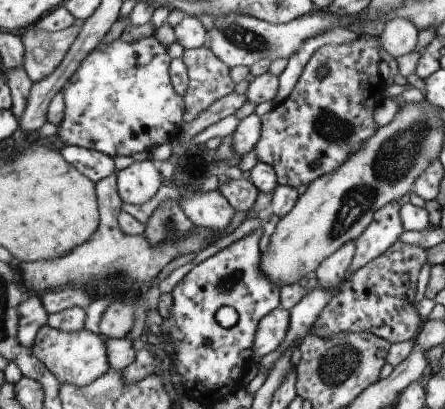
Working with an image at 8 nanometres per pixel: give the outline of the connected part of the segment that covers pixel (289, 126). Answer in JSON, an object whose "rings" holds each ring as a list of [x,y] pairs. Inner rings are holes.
{"rings":[[[363,33],[351,44],[322,45],[305,64],[298,82],[287,98],[277,104],[274,110],[261,116],[263,131],[254,151],[258,161],[274,167],[280,185],[311,185],[338,165],[342,165],[348,156],[355,153],[375,133],[378,127],[372,121],[372,112],[385,98],[386,93],[386,84],[378,75],[378,63],[382,58],[375,37]],[[322,68],[327,69],[325,77],[319,75]]]}

